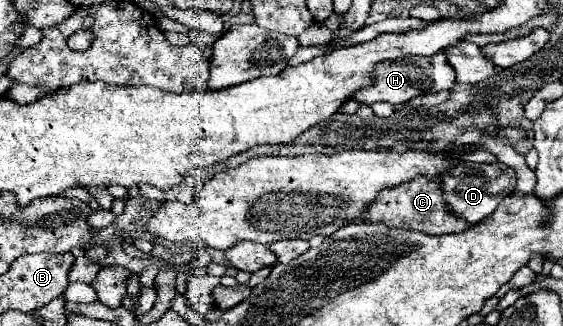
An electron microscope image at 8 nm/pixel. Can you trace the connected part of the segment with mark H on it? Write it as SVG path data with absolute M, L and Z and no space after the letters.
M437 52L431 58L421 60L419 64L413 64L413 58L399 58L399 60L383 60L375 66L375 80L371 86L359 88L353 92L353 100L363 102L363 104L375 104L375 102L389 102L389 104L403 104L419 94L429 94L429 92L441 92L441 90L451 90L455 86L455 72L447 64L445 54Z

